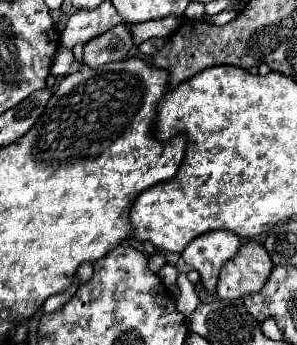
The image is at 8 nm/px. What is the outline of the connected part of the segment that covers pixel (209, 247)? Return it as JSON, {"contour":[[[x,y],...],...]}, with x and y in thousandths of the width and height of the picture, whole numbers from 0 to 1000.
{"contour":[[[707,670],[640,699],[613,728],[613,751],[673,791],[694,843],[721,849],[747,768],[781,751],[801,722],[808,687],[781,670]]]}

